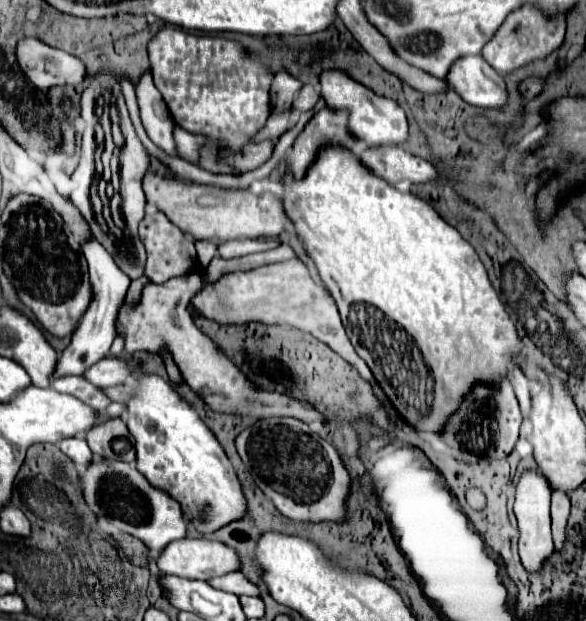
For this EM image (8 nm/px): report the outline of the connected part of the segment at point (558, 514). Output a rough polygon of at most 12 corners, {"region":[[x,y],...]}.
{"region":[[552,492],[552,536],[564,548],[570,500]]}

